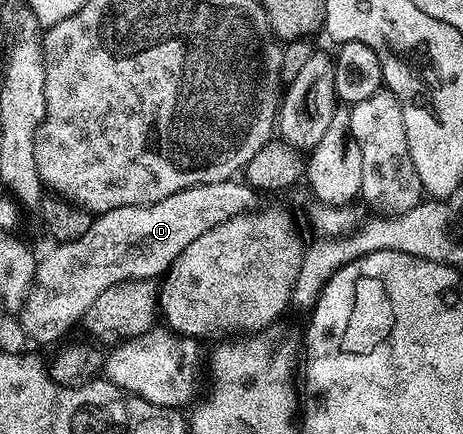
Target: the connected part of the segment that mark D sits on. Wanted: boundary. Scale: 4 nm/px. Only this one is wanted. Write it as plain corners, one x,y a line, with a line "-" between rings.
230,178
199,183
178,193
170,193
170,197
162,197
162,201
151,203
149,207
119,207
93,218
86,233
68,243
57,242
53,251
37,262
36,279
18,312
25,337
36,343
58,342
75,323
77,326
83,320
86,309
90,309
90,305
94,305
95,299
106,293
110,285
125,283
127,279
155,280
163,276
171,268
178,253
190,245
190,241
198,241
206,229
214,229
214,225
222,225
222,221
249,210
253,206
254,197
253,188
247,183

